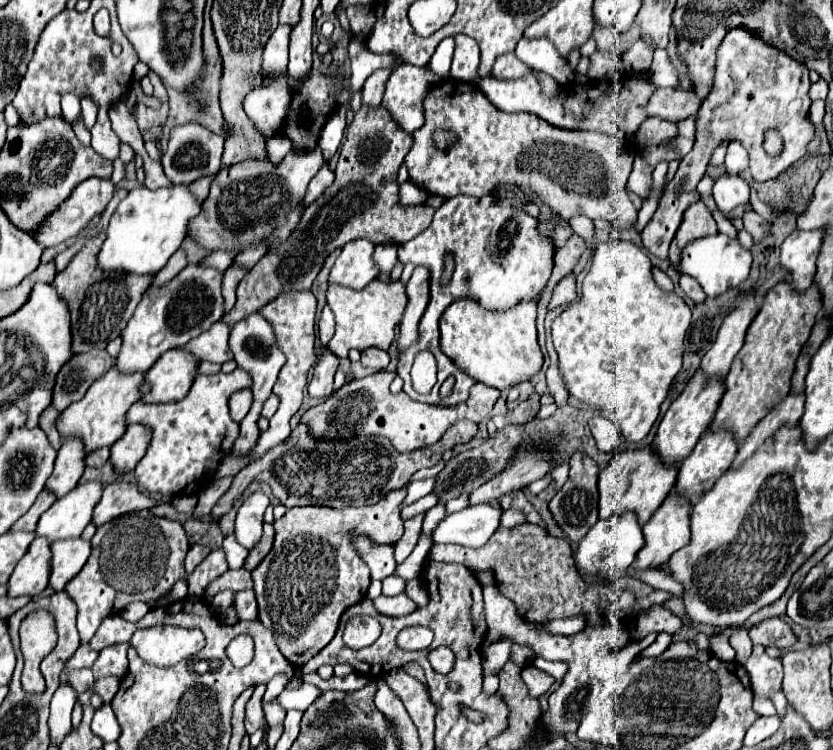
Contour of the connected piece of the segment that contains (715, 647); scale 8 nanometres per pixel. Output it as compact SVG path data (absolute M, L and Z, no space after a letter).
M712 633L708 635L708 641L712 645L712 653L718 657L718 659L724 659L724 661L734 661L734 649L730 647L730 643L726 639L712 639Z

